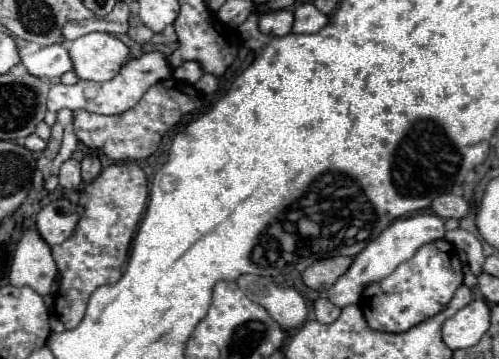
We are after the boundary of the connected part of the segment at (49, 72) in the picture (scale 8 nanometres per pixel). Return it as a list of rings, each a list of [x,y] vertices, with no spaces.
[[[63,44],[45,46],[29,56],[23,56],[21,62],[27,66],[29,74],[35,74],[43,80],[61,78],[65,72],[73,70],[73,60]]]

